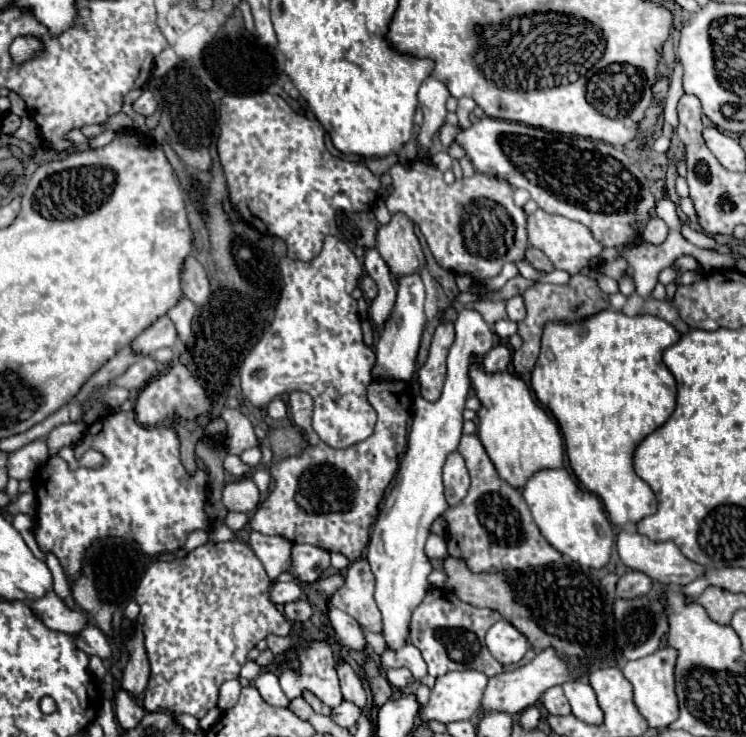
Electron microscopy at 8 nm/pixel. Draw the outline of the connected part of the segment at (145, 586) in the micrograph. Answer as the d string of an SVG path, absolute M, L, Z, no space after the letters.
M207 542L195 548L185 558L173 562L157 560L149 566L143 580L137 586L135 602L141 612L137 616L145 632L145 648L151 662L151 676L143 698L143 708L149 712L167 710L175 714L191 714L203 718L211 708L217 706L217 692L225 680L237 678L241 666L247 660L247 652L255 648L269 632L287 636L291 624L269 600L269 578L245 542Z

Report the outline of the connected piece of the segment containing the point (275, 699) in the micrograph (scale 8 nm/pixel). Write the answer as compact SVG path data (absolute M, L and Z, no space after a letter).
M263 672L255 678L255 688L261 692L263 700L271 706L289 706L289 698L283 694L279 686L279 678L273 672Z

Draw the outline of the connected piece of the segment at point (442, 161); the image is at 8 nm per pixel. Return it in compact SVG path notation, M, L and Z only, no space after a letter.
M437 152L437 154L431 158L431 162L433 162L441 172L447 172L447 170L451 170L453 158L451 158L447 152Z

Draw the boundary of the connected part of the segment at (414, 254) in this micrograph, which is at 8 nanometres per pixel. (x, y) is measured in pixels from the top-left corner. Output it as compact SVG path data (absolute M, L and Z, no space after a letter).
M403 212L393 214L389 224L381 224L377 228L377 250L389 264L393 276L417 272L419 266L425 264L413 222Z

